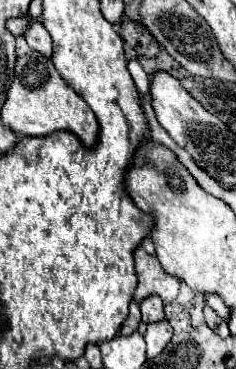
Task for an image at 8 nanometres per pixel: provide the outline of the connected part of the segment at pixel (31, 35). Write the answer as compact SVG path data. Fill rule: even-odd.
M32 21L32 25L30 25L30 29L26 31L24 39L28 41L28 45L30 45L32 51L38 51L38 53L42 53L42 55L46 55L46 57L52 57L50 35L48 35L48 31L42 27L40 21Z

